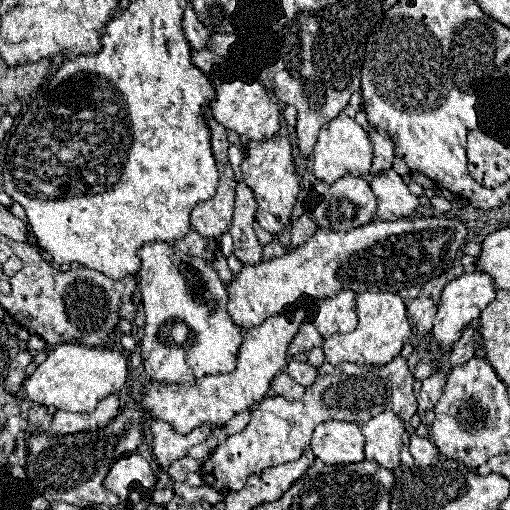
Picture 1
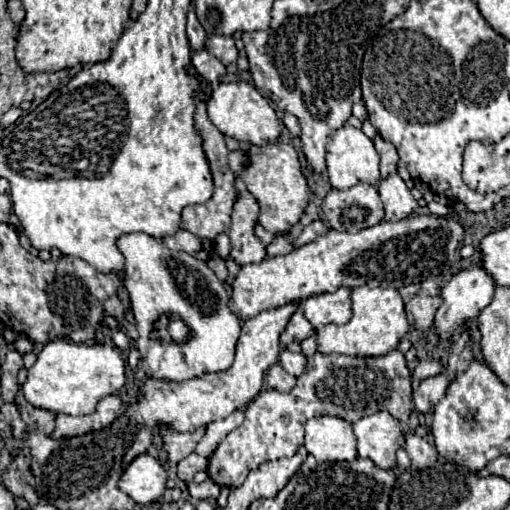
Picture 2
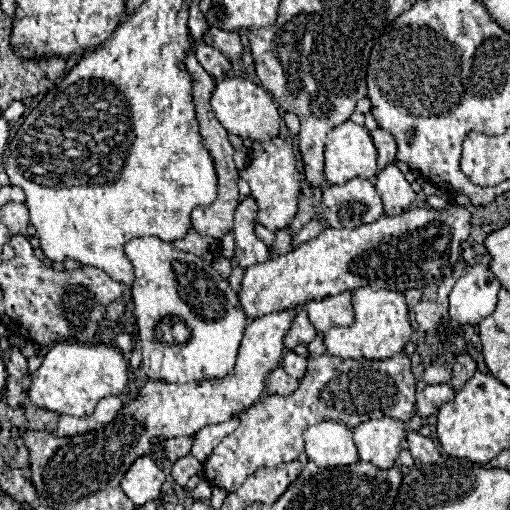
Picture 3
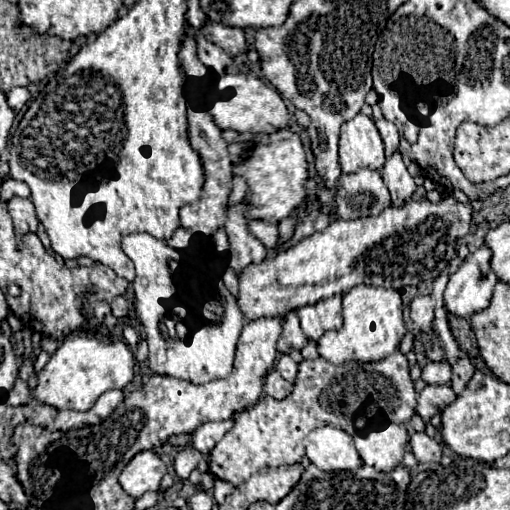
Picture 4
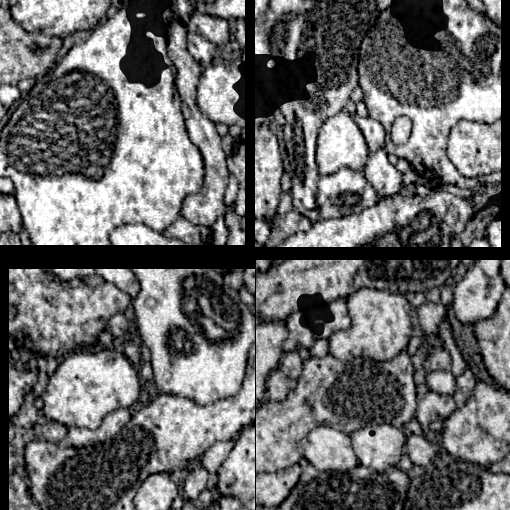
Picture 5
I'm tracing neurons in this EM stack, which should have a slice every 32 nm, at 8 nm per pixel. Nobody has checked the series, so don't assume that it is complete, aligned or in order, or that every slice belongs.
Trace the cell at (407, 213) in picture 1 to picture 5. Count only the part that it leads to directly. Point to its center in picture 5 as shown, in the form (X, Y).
(388, 182)

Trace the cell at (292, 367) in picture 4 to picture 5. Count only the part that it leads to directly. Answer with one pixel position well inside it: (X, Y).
(291, 365)

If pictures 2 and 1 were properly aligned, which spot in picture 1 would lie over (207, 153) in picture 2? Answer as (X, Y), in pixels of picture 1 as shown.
(212, 148)

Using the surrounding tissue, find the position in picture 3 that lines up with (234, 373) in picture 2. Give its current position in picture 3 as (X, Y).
(234, 376)

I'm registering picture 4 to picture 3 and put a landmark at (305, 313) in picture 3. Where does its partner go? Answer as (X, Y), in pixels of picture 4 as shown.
(297, 318)

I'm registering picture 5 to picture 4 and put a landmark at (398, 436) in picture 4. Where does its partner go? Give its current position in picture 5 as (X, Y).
(395, 438)

